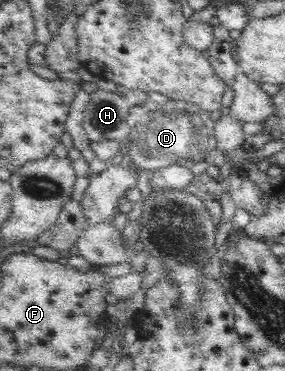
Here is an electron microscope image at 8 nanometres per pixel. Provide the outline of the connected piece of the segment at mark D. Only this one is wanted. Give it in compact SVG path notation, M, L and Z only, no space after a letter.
M171 99L165 104L147 100L143 105L130 107L130 134L128 139L121 140L120 151L126 142L127 151L123 152L124 155L130 156L135 165L143 170L160 170L175 163L190 169L193 164L204 161L207 153L216 149L215 126L221 117L220 113L209 112L196 103L181 99Z

